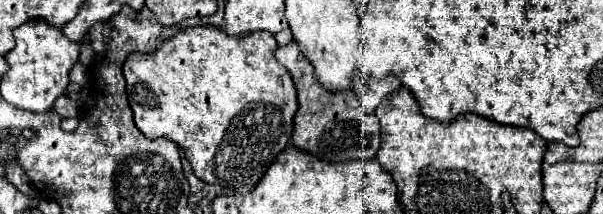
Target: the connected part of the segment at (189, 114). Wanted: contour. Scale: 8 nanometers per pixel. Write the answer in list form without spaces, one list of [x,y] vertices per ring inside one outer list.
[[[196,25],[180,29],[154,53],[130,53],[122,69],[136,127],[146,137],[166,137],[182,147],[198,179],[232,189],[236,195],[250,193],[270,163],[290,143],[292,121],[298,109],[294,81],[276,63],[274,49],[276,39],[272,33],[256,31],[228,37],[220,27]]]

